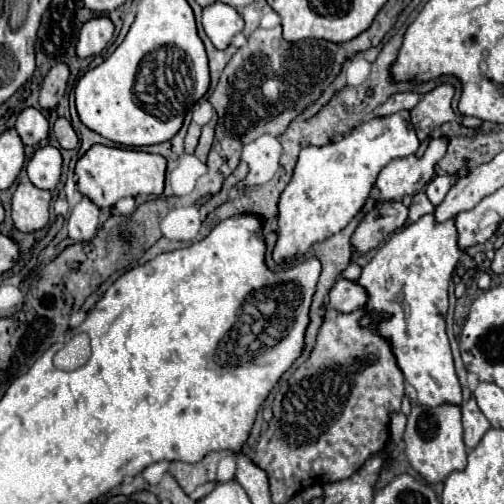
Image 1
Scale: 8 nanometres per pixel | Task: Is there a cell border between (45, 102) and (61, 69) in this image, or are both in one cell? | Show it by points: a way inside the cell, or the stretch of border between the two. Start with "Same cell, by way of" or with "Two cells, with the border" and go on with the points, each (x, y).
Same cell, by way of (47, 84)

